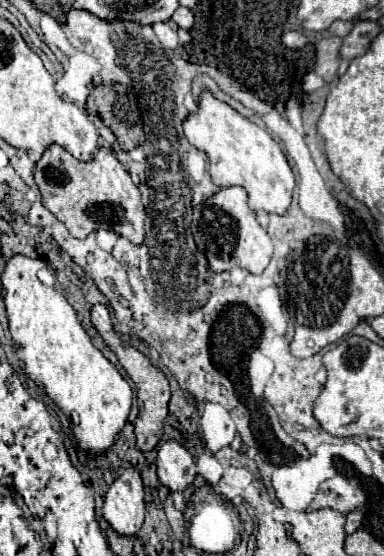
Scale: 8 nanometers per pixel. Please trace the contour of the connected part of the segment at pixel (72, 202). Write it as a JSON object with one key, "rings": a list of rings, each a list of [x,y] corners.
{"rings":[[[52,145],[34,167],[34,181],[42,193],[42,205],[66,225],[72,237],[84,239],[92,231],[110,229],[140,245],[144,241],[144,205],[130,173],[120,165],[112,151],[100,147],[90,161],[78,161],[64,147]]]}

